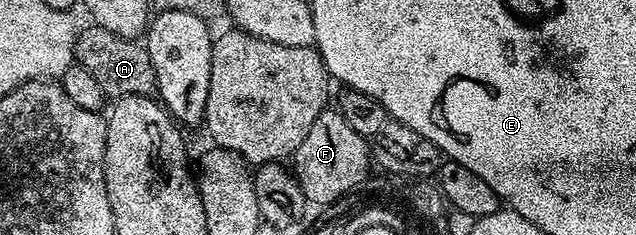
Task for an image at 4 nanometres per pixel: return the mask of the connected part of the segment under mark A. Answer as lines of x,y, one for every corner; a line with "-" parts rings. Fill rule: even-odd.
88,24
85,30
83,27
77,33
75,61
86,68
94,80
98,80
109,99
135,94
151,95
156,90
156,73
147,45
131,38
123,38
114,32
106,32
106,28
101,26

